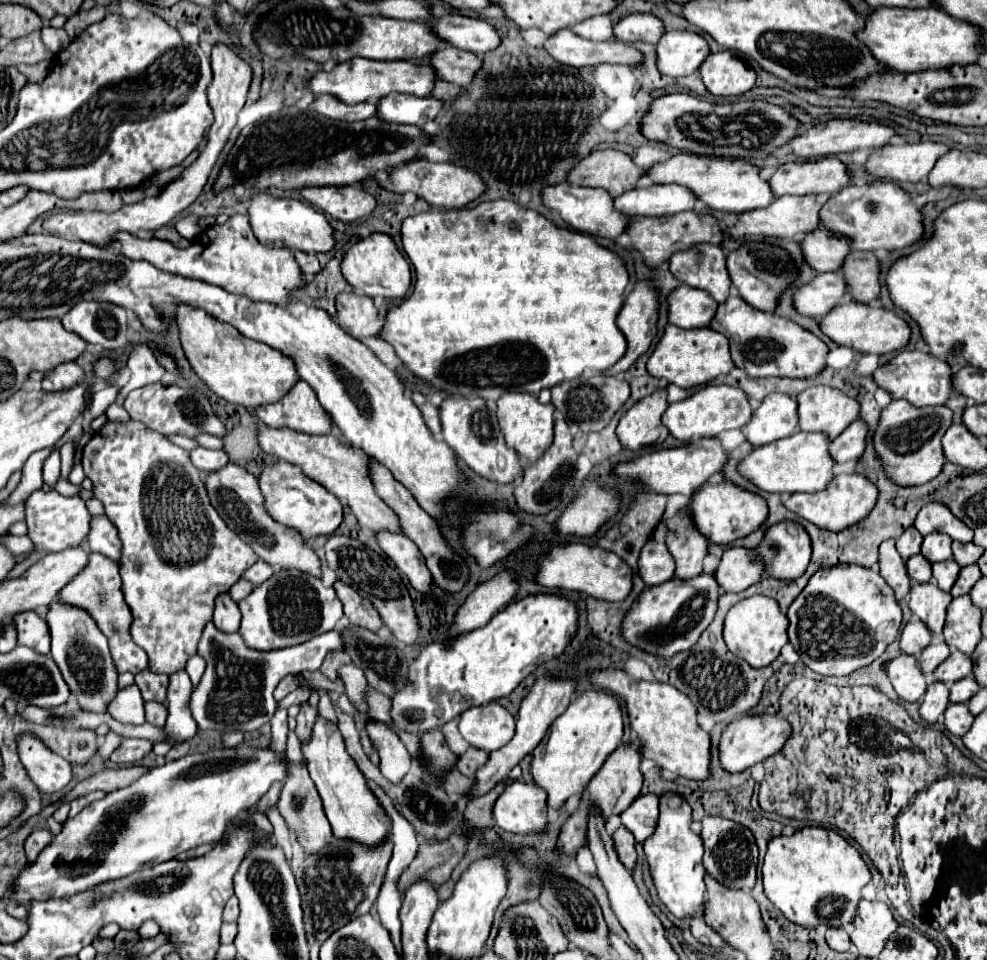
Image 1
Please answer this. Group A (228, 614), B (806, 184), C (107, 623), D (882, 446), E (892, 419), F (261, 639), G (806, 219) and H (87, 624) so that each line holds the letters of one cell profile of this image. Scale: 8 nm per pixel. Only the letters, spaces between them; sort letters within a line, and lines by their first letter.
A
B
C
D E
F
G
H

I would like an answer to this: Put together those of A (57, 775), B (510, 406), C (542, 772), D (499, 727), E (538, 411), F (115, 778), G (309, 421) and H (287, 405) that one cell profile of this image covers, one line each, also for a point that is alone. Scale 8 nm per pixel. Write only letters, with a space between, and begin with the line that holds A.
A
B E
C
D
F
G H

